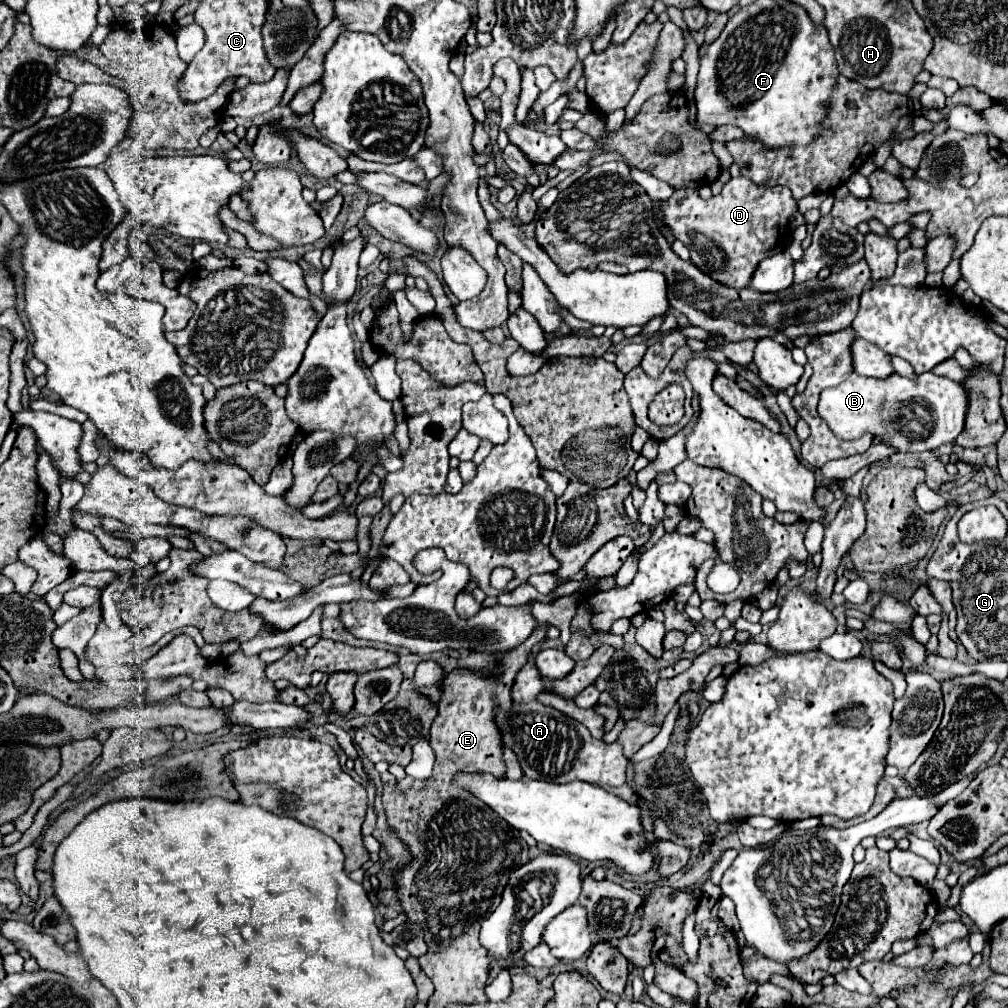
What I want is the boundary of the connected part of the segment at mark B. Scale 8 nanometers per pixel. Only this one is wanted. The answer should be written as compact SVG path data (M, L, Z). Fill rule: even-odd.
M932 372L920 374L916 382L898 374L890 376L890 380L850 374L838 388L826 388L818 404L820 416L838 438L852 440L864 432L872 432L882 438L882 442L894 444L900 452L934 450L944 442L954 442L964 430L966 408L966 386L940 378Z

